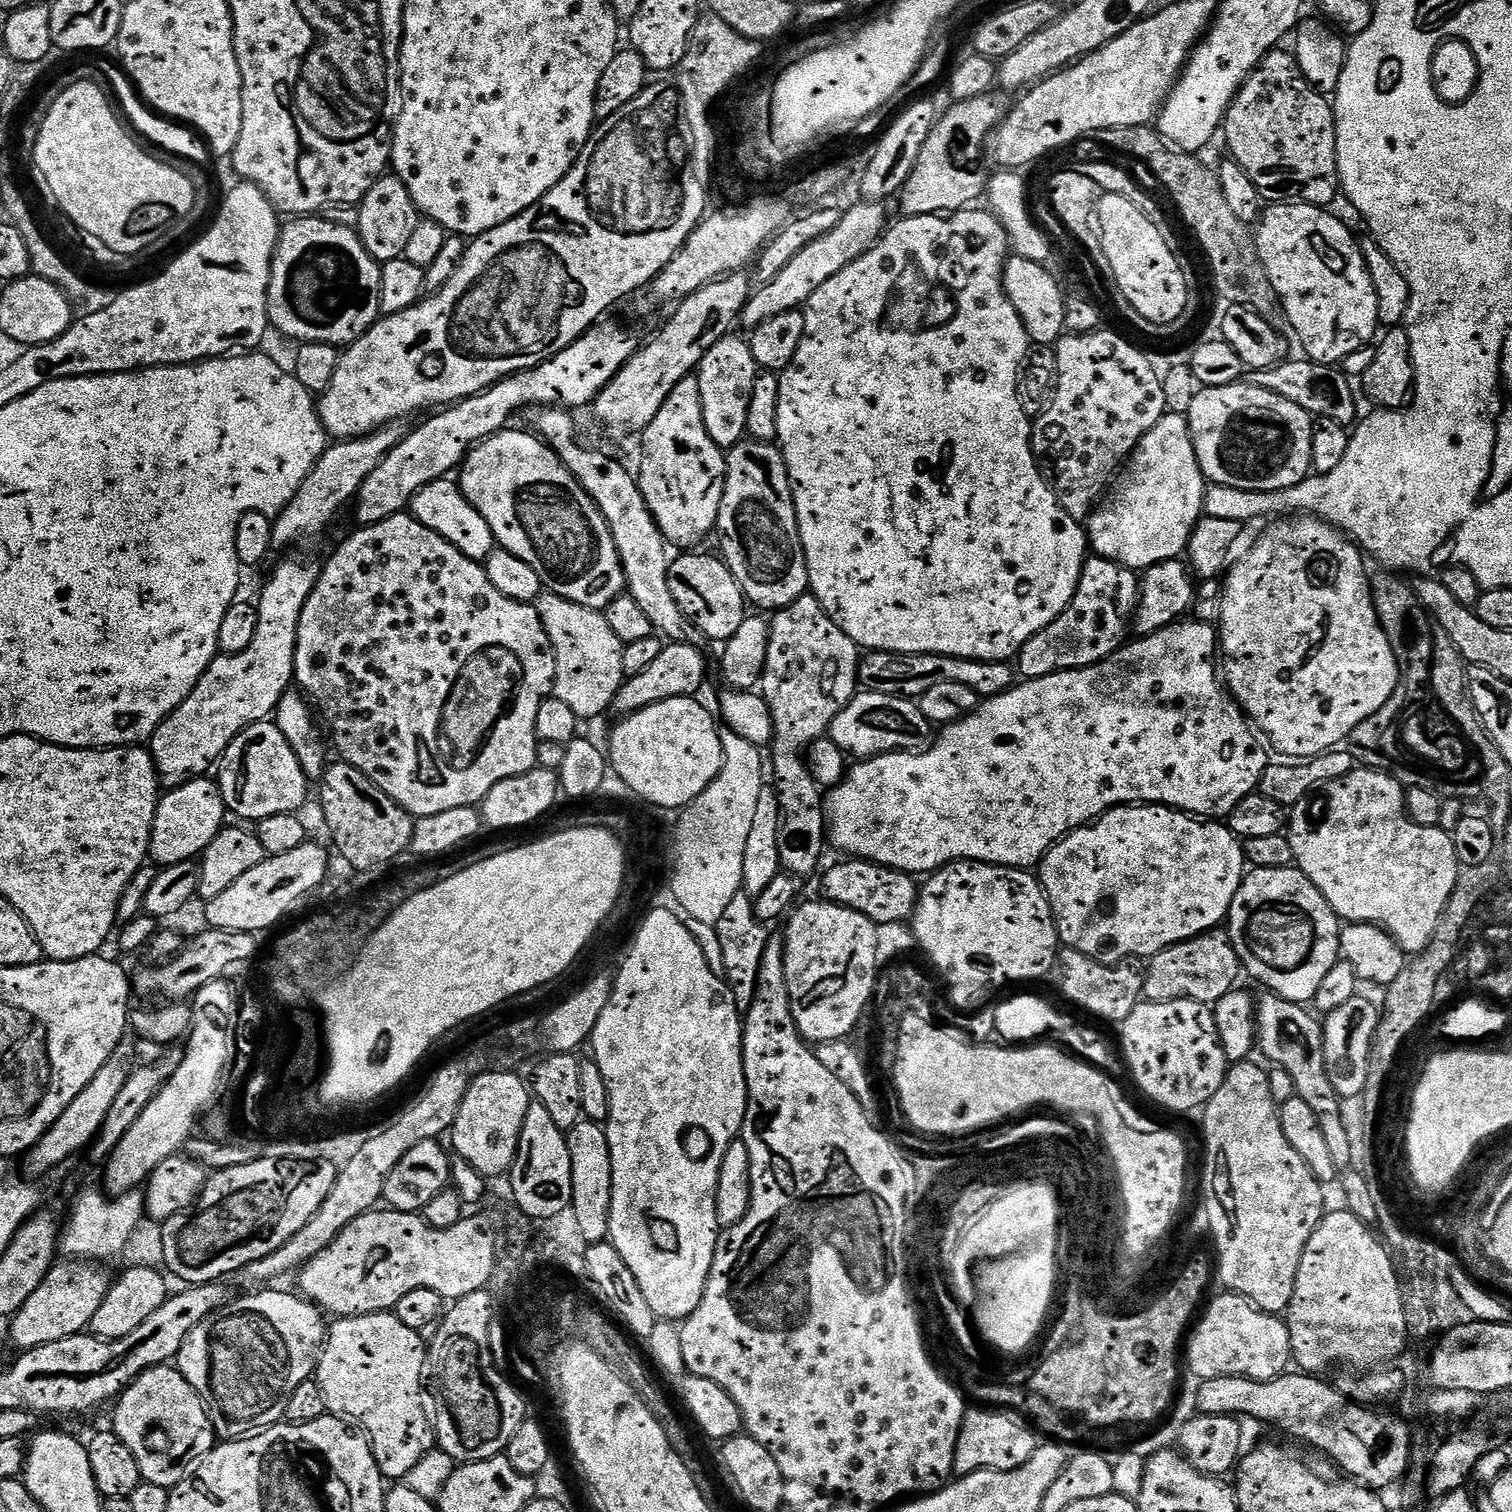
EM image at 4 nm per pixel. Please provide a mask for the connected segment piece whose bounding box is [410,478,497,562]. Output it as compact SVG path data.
M455 479L435 480L430 482L430 486L418 490L411 502L410 512L418 522L422 522L422 526L434 530L439 536L446 538L446 542L462 550L466 558L477 562L487 561L489 554L497 547L494 534L490 530L490 522L486 522L486 518L478 514L478 510L465 498Z

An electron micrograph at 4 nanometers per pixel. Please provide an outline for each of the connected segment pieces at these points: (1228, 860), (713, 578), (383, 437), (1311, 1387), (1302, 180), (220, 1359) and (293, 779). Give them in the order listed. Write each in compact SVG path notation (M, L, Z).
M1133 804L1112 808L1095 822L1076 828L1068 833L1063 840L1052 845L1052 849L1044 855L1038 865L1038 879L1044 893L1048 895L1048 904L1052 908L1052 917L1056 920L1056 935L1064 948L1073 948L1076 952L1086 954L1092 960L1113 966L1128 962L1131 956L1151 958L1157 952L1170 946L1180 944L1204 932L1219 929L1228 919L1228 911L1234 902L1234 894L1238 894L1240 883L1244 881L1244 852L1241 841L1232 829L1220 822L1209 822L1204 818L1189 816L1186 812L1177 812L1175 808L1165 808L1162 804Z
M680 554L677 560L675 557L669 563L670 590L674 594L674 602L682 606L682 614L702 630L705 638L723 642L735 634L738 626L742 626L746 597L723 559L696 555L700 554Z
M393 422L384 425L376 432L371 432L368 436L361 436L358 440L341 440L333 443L324 449L324 457L314 466L314 470L302 482L298 494L275 517L272 526L272 542L277 549L288 548L291 544L296 544L299 540L312 540L315 536L320 536L328 528L328 523L340 512L340 507L344 503L355 501L357 492L360 491L362 482L402 442L406 435L405 425L400 422Z
M1292 1370L1275 1380L1231 1376L1203 1381L1199 1387L1196 1404L1203 1415L1249 1416L1264 1424L1277 1424L1286 1435L1301 1440L1301 1445L1325 1451L1345 1477L1365 1488L1388 1490L1407 1474L1413 1436L1407 1422L1387 1416L1387 1411L1347 1400L1338 1394L1335 1383L1327 1384L1319 1375Z
M1273 50L1265 56L1264 61L1260 63L1255 70L1250 73L1248 80L1240 87L1238 94L1232 99L1232 104L1228 107L1228 112L1224 116L1222 125L1222 140L1228 143L1231 159L1238 162L1238 166L1242 166L1242 170L1246 170L1246 174L1250 174L1250 182L1254 182L1254 186L1258 186L1261 197L1265 201L1272 204L1314 204L1317 206L1328 206L1335 196L1341 191L1340 187L1340 171L1336 165L1336 113L1333 105L1330 103L1329 97L1313 86L1303 76L1302 70L1295 55L1291 51L1280 52L1281 50Z
M256 1290L253 1291L256 1292L253 1296L244 1296L241 1300L233 1299L225 1304L220 1311L213 1312L205 1320L198 1322L198 1326L194 1326L194 1330L190 1330L190 1334L182 1342L182 1350L176 1355L174 1361L175 1367L179 1368L180 1373L186 1378L186 1382L190 1382L190 1386L194 1386L196 1393L203 1398L205 1406L208 1407L208 1417L212 1428L221 1441L242 1440L245 1436L253 1435L265 1428L271 1428L274 1424L281 1423L284 1420L286 1406L290 1406L290 1394L294 1394L294 1390L298 1390L298 1386L302 1386L302 1382L313 1379L328 1334L329 1325L324 1324L325 1313L317 1308L311 1300L305 1300L295 1291L292 1291L293 1293L264 1291L268 1290Z
M274 722L249 724L238 733L218 761L219 772L218 783L225 809L251 822L274 814L299 813L310 787L308 775L298 762L298 754L294 754L290 742L286 742L282 730Z

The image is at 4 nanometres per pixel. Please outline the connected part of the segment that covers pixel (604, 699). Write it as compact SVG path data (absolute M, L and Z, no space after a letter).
M549 591L535 601L535 606L556 655L556 677L552 683L554 695L566 702L581 721L592 720L604 711L607 713L626 677L622 670L624 645L618 634L610 630L603 611L570 602Z

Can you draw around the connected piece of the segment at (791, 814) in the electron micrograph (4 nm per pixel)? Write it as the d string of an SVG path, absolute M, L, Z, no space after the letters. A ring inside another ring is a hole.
M805 594L799 596L790 606L779 609L771 617L770 646L766 654L764 674L758 685L764 701L772 715L774 739L771 751L776 751L776 761L770 764L770 772L776 775L774 787L780 798L780 833L778 834L778 854L780 866L785 873L797 878L808 876L820 864L826 848L826 817L822 803L822 789L816 783L807 763L802 759L808 745L815 740L823 740L828 736L828 728L842 714L852 697L858 691L860 675L861 649L838 627L824 612L824 607L816 601L815 596Z

